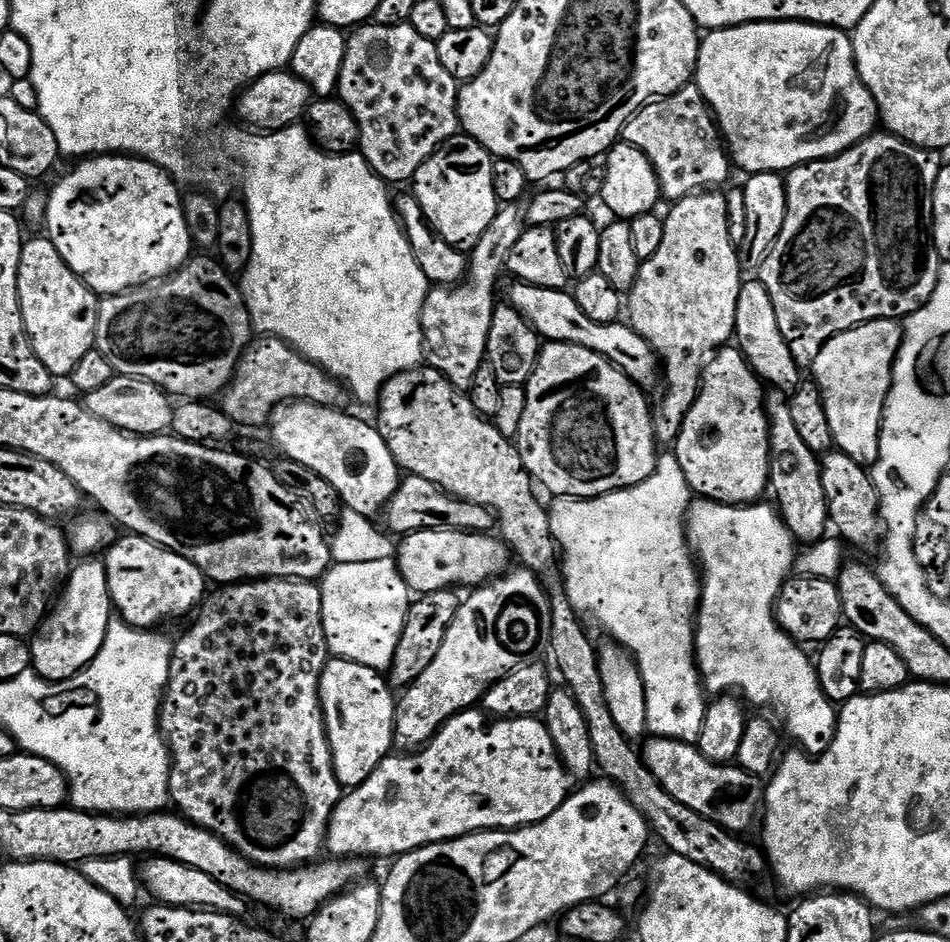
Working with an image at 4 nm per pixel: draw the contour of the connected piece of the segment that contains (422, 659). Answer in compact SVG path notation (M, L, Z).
M443 588L441 592L426 592L417 595L408 605L406 626L402 630L402 638L398 638L398 650L394 650L394 662L388 667L386 679L393 689L409 688L418 678L422 678L426 666L434 662L438 649L442 647L442 638L446 638L446 630L450 630L450 622L454 622L454 614L458 614L462 603L459 591Z

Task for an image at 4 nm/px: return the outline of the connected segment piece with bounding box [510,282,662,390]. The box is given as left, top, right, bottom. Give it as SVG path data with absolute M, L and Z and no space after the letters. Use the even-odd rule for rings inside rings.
M513 283L510 303L513 308L526 318L526 322L540 335L541 341L554 344L577 344L586 346L586 350L594 350L602 354L616 368L620 368L640 388L651 390L662 380L662 365L660 357L654 349L632 329L627 322L607 324L606 322L594 322L589 318L582 306L578 306L575 295L568 290L546 290L535 288L529 284Z

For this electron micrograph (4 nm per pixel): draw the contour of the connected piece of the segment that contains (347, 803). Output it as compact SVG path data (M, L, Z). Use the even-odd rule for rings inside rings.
M480 710L460 712L458 715L450 717L436 731L435 738L428 741L423 748L409 751L407 754L389 754L386 759L380 761L380 765L374 770L374 774L370 774L370 778L366 778L366 782L362 782L347 794L341 795L338 806L332 812L331 818L328 819L326 848L336 858L369 858L368 856L392 856L391 858L399 858L407 854L407 852L425 848L428 844L441 844L444 840L457 840L460 836L469 836L471 832L525 828L550 818L550 814L554 814L554 810L558 810L558 806L562 806L562 802L568 800L570 795L568 783L570 783L568 770L563 762L560 761L560 755L554 746L554 738L550 738L550 730L544 725L543 719L534 716L489 719Z

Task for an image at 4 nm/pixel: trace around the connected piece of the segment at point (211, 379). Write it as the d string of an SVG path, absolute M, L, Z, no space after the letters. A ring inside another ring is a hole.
M204 254L198 256L189 259L178 271L162 280L139 284L137 288L120 292L117 296L103 297L99 301L94 348L103 354L106 362L110 362L113 373L154 382L154 386L172 398L208 402L219 397L227 388L240 357L254 339L254 329L241 285L232 281L235 279L225 272L219 259L207 260Z

